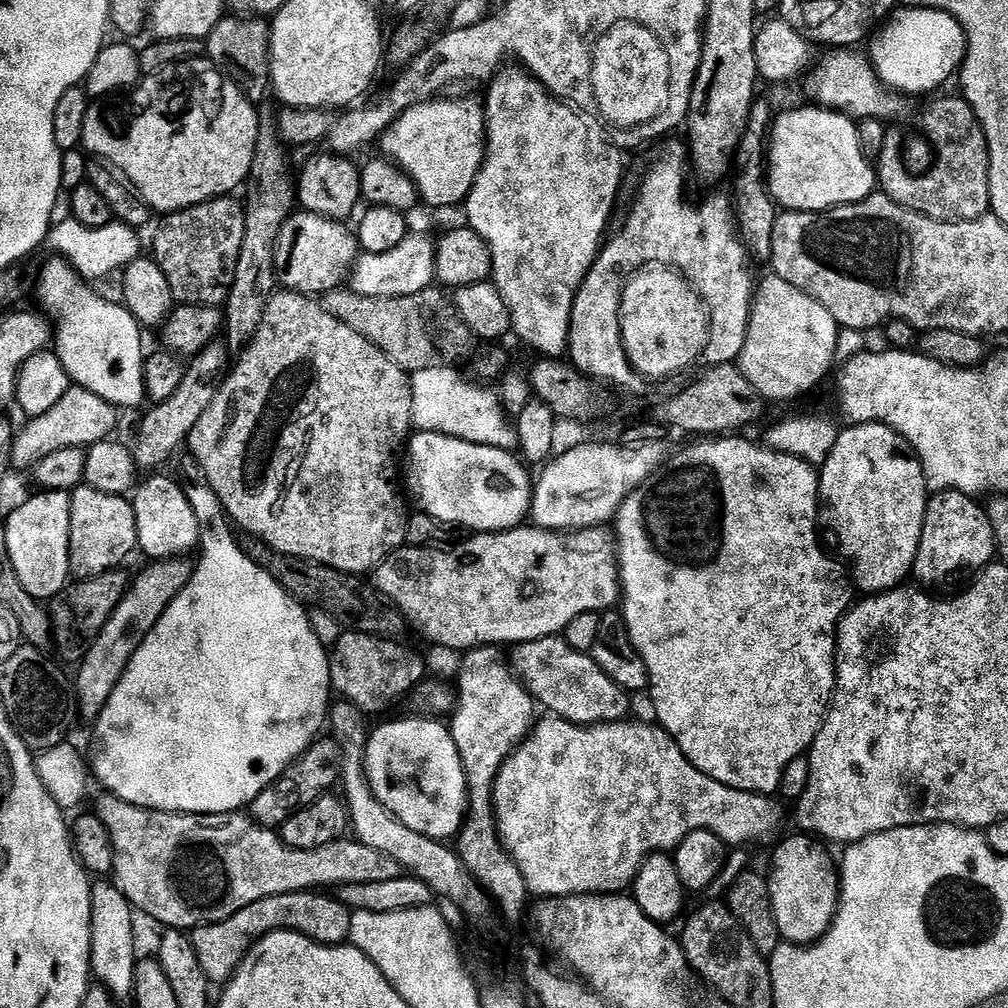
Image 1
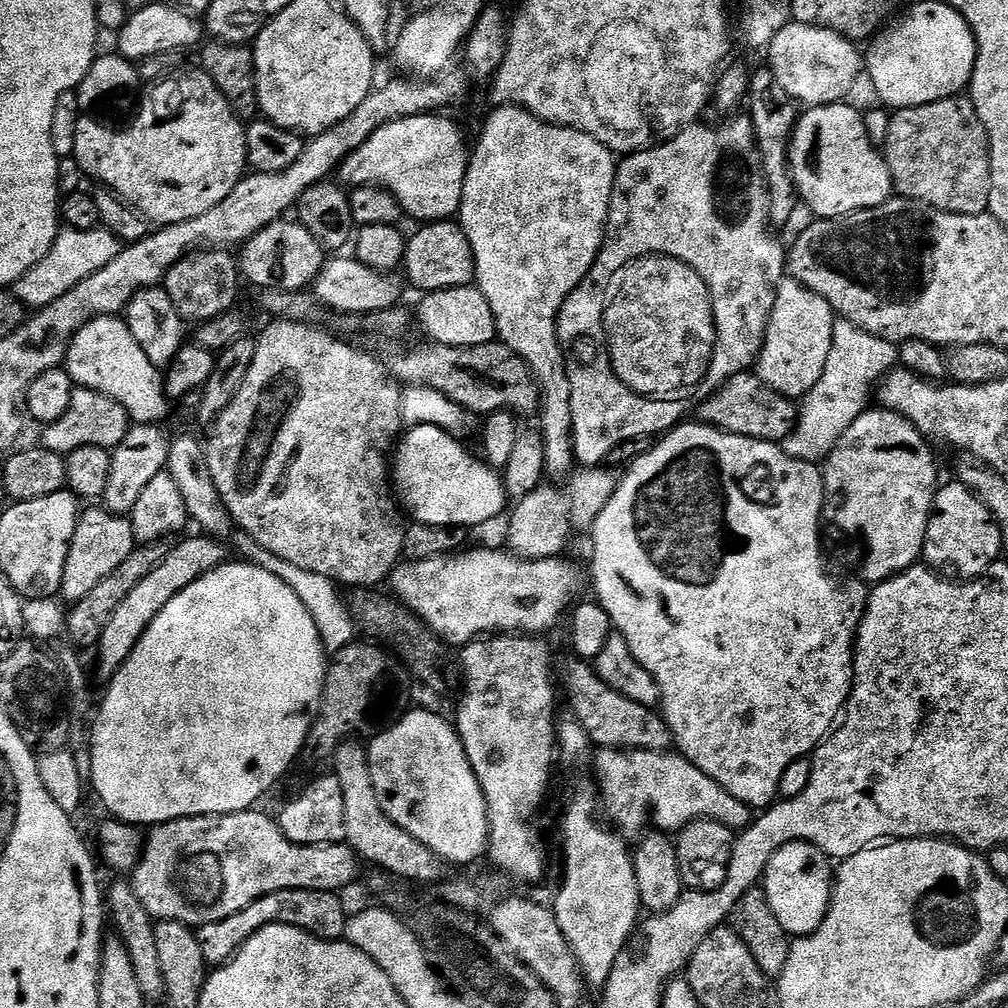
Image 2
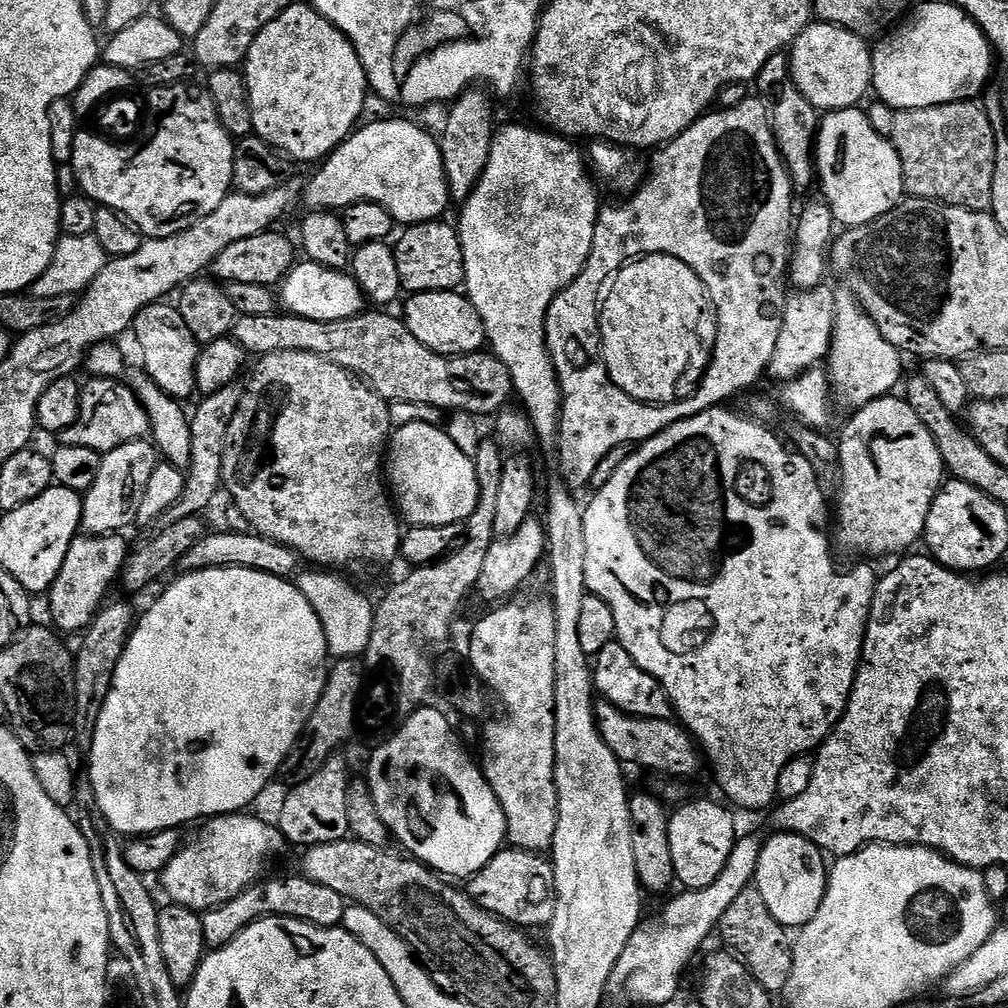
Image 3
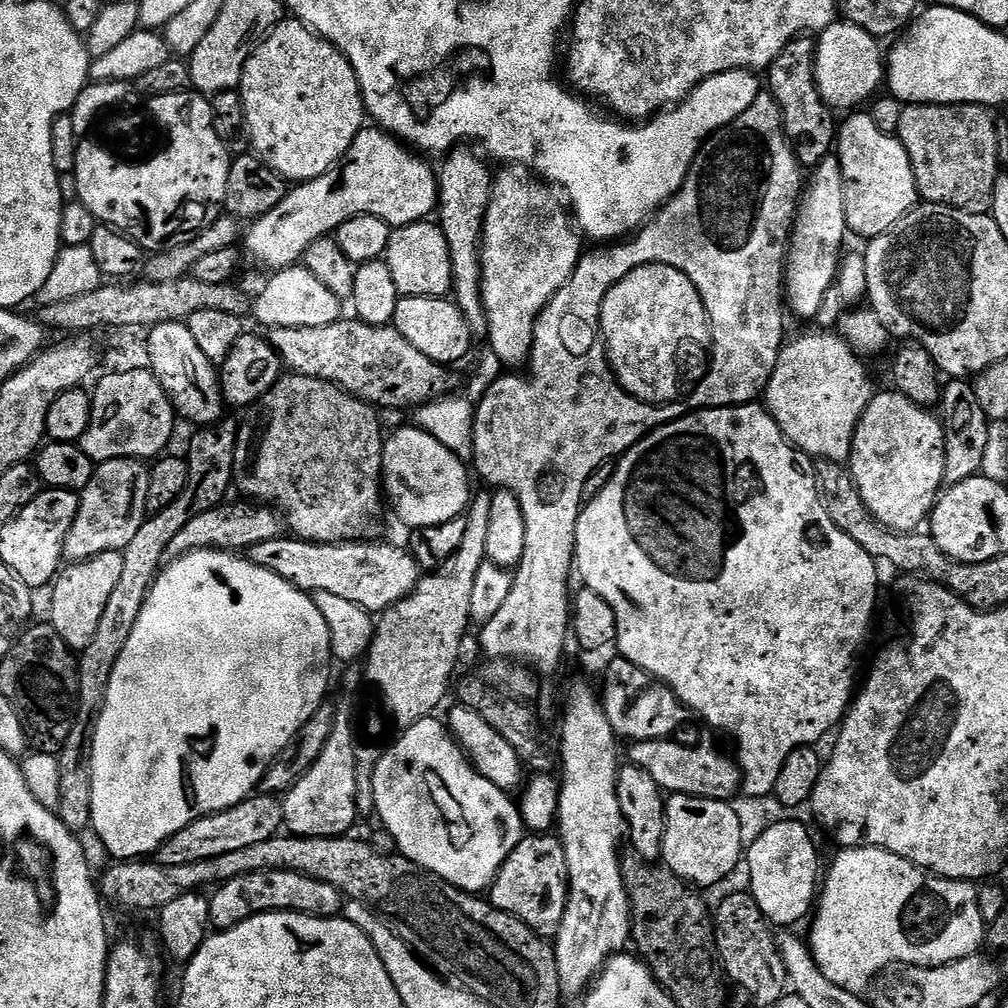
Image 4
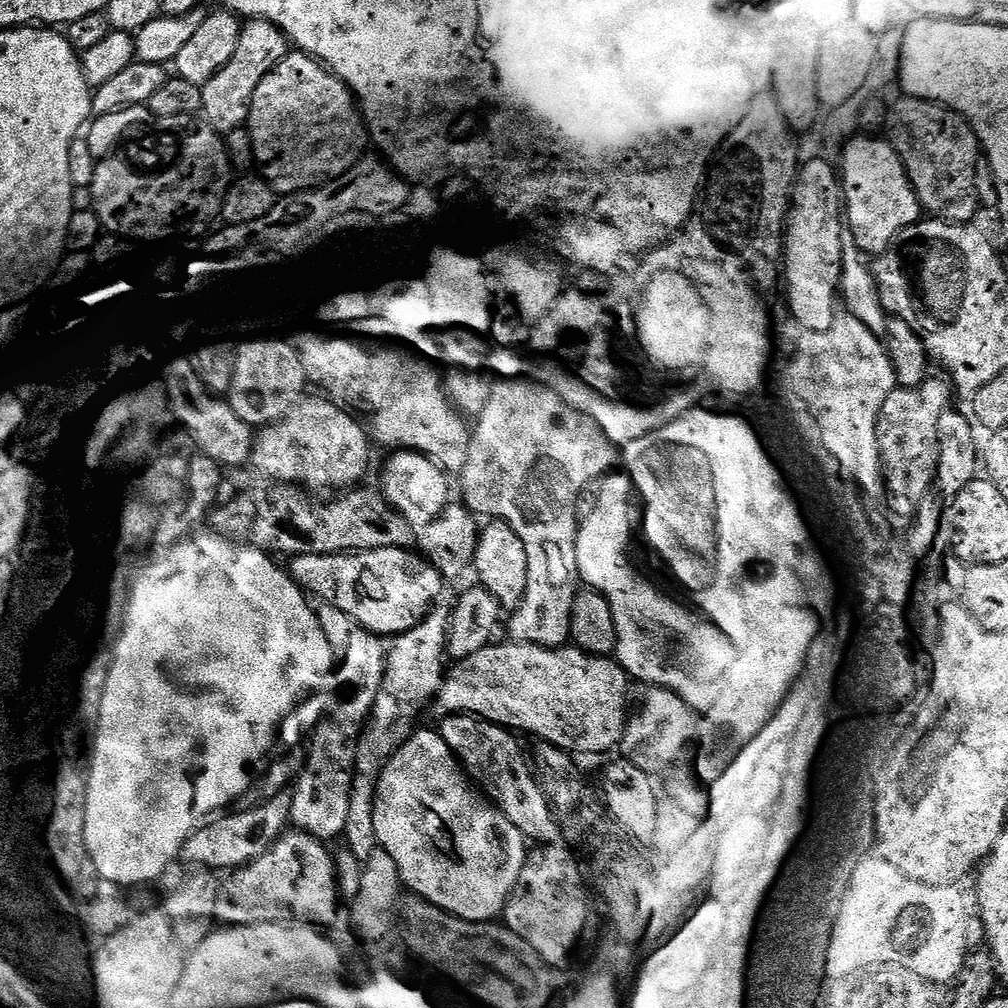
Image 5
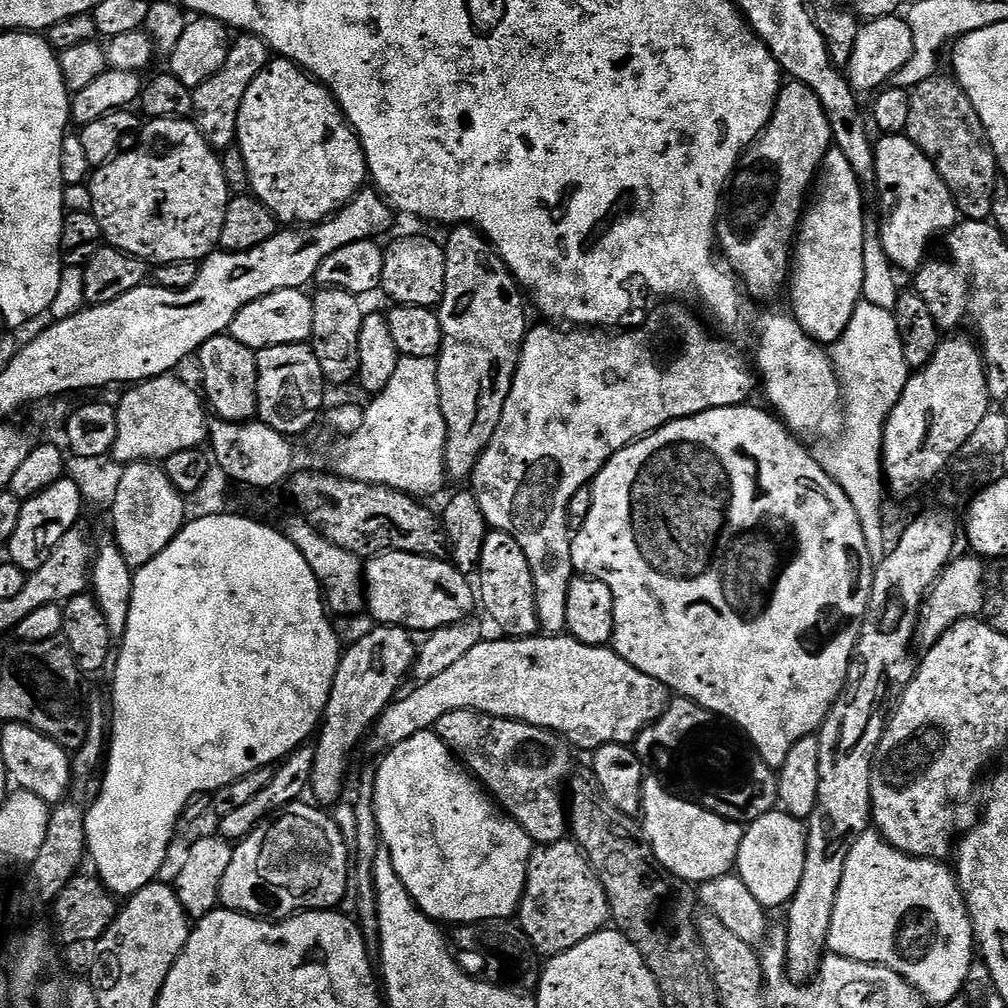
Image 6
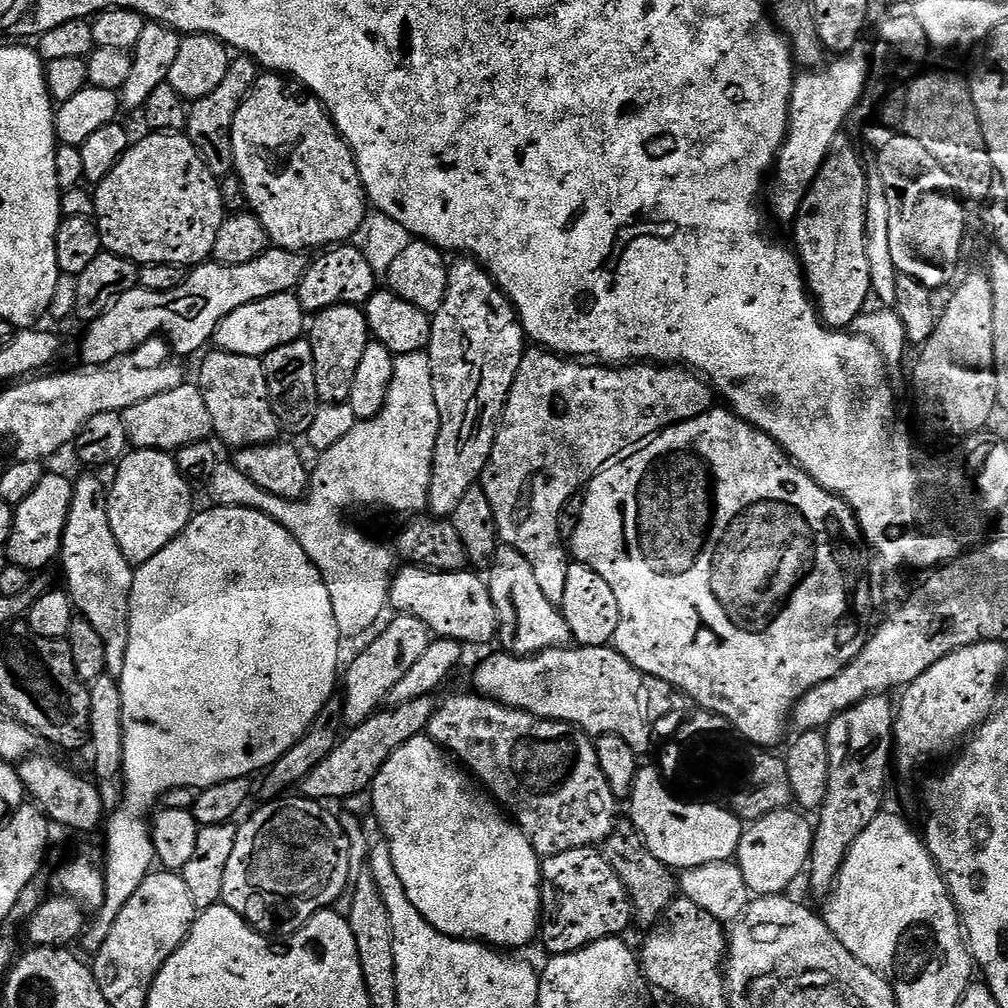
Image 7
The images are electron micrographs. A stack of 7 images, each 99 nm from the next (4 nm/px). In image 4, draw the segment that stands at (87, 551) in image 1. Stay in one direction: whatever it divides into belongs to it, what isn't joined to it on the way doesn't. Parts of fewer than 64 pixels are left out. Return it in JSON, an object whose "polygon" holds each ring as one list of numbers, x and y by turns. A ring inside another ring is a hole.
{"polygon":[[107,552,95,556,93,560,69,563,57,575,53,583,54,604,50,611,50,623,54,630,58,630,58,638,62,638,62,642,66,642,73,652,84,652,94,634,98,634,98,622,106,610,106,602,110,602,118,587,123,557,123,552]]}

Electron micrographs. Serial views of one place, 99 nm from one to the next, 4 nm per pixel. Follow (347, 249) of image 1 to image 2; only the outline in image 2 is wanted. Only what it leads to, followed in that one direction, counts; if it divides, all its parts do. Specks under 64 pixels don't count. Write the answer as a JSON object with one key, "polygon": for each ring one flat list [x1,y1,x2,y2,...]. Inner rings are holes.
{"polygon":[[281,218,258,234,245,240,238,252,238,267,245,281,257,284,257,289,273,288,298,292,315,285,326,263,326,249,304,224,292,218]]}

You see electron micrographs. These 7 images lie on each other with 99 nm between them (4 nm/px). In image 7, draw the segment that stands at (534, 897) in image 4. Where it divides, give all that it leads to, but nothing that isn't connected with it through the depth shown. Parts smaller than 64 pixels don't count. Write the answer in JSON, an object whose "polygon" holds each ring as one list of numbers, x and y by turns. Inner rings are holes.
{"polygon":[[596,846,591,848,579,848,578,850,566,850,562,854,554,854,543,861,540,869,540,911,542,913,542,940,544,936,544,948,548,951,547,955,549,957,577,952,578,950,585,948,587,944,593,944,594,942,605,940,611,936,617,938,623,937,625,935,623,932,627,930,628,923,633,923,634,920,632,900,628,896,626,886,622,886,618,874,614,874,614,870,610,866,610,862,604,856,603,851]]}

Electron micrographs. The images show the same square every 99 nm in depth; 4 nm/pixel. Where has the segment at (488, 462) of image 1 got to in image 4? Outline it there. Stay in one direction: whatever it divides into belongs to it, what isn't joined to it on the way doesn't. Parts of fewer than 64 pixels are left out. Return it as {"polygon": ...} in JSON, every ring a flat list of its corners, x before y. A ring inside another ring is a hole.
{"polygon":[[405,426,395,429,384,441,384,457,382,458,382,488,392,499,392,508,402,523,408,524,409,529,425,528,426,526,438,526,442,522,461,519,465,515,470,503,470,491,468,492,468,472,465,461,461,460,438,438,430,433,423,432,415,426]]}

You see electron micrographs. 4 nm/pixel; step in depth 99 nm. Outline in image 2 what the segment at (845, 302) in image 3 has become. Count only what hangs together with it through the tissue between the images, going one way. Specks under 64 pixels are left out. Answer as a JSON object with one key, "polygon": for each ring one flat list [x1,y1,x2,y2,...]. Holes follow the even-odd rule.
{"polygon":[[837,319,825,369,818,382,802,397,796,428,782,442,784,452,814,465,827,460,834,446,838,446,842,434,854,426,863,412,869,411,880,381,897,364,898,348,892,341,878,338,854,326,854,322]]}

